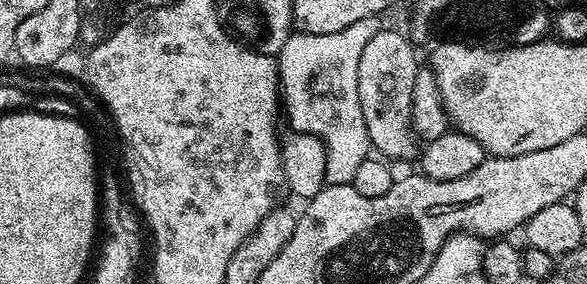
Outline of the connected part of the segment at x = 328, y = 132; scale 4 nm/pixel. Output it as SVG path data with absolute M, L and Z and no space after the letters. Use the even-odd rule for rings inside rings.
M379 17L364 18L349 24L340 32L326 35L306 34L294 32L282 44L278 55L280 67L280 87L282 89L282 106L286 111L286 122L297 134L318 136L326 148L326 176L325 183L329 186L351 184L362 160L370 157L372 141L366 132L366 120L362 120L362 104L358 100L358 60L362 60L362 52L370 40L382 28Z

